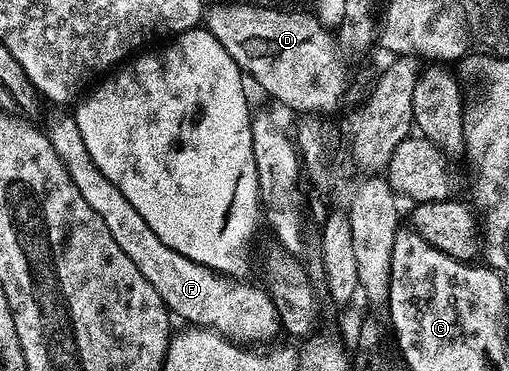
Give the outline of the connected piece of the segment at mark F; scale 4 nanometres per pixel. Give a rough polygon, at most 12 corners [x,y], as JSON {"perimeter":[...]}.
{"perimeter":[[67,111],[45,132],[75,187],[170,314],[245,343],[279,305],[167,247],[95,167]]}

